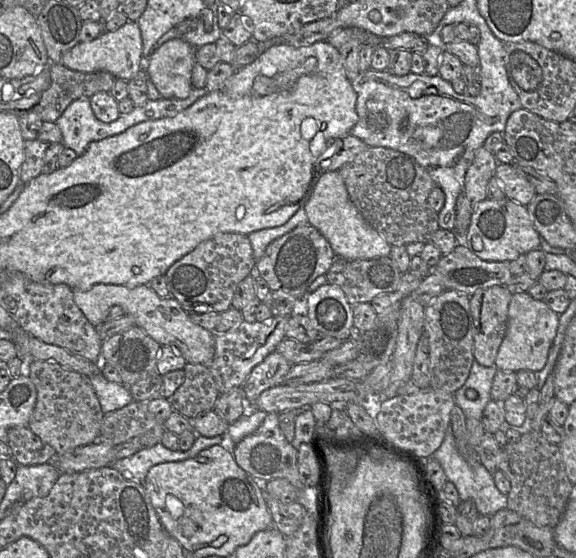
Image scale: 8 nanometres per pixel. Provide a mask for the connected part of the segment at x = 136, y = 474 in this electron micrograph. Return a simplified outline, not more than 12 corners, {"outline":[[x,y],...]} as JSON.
{"outline":[[197,435],[186,451],[161,443],[116,460],[111,467],[143,484],[151,467],[194,458],[222,436]]}

